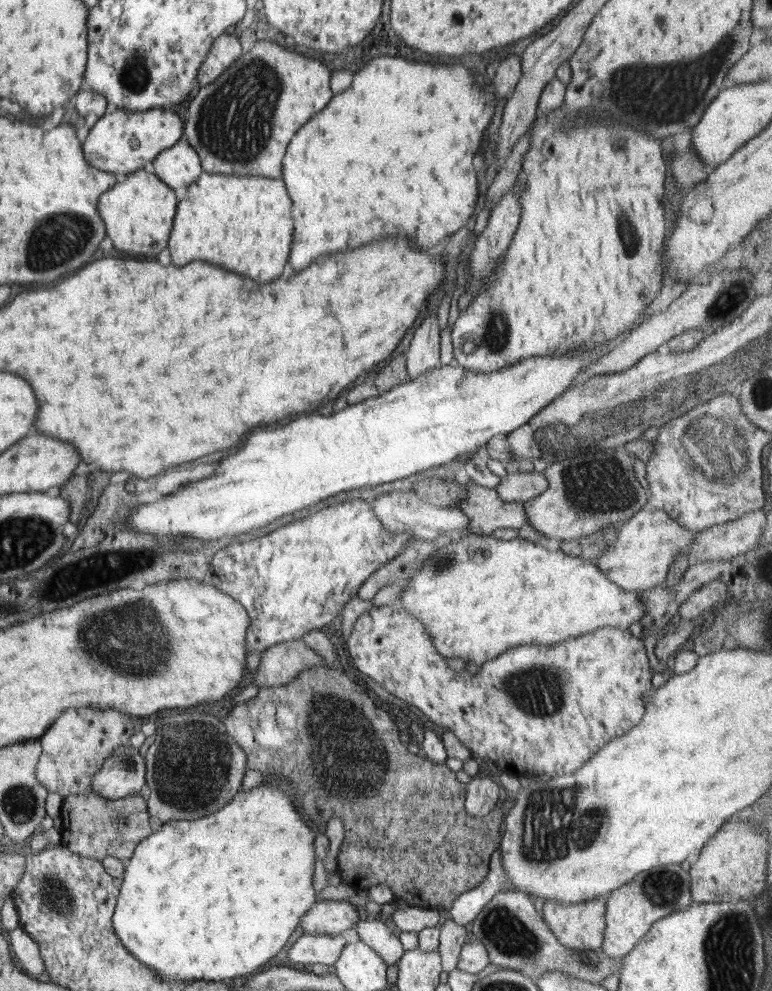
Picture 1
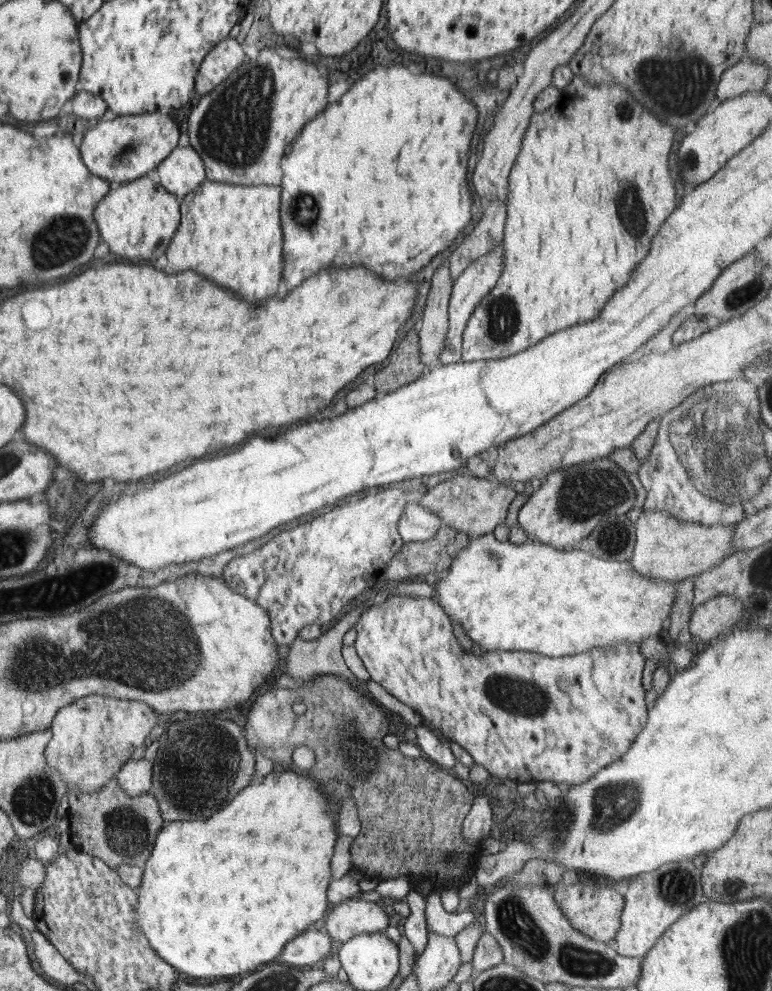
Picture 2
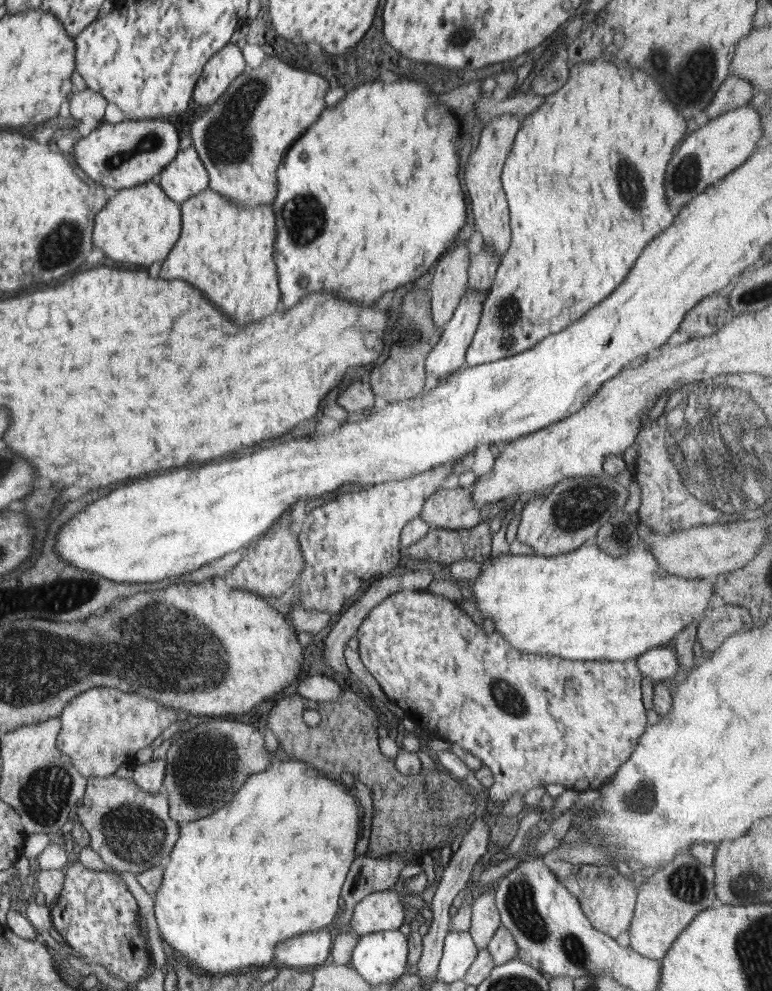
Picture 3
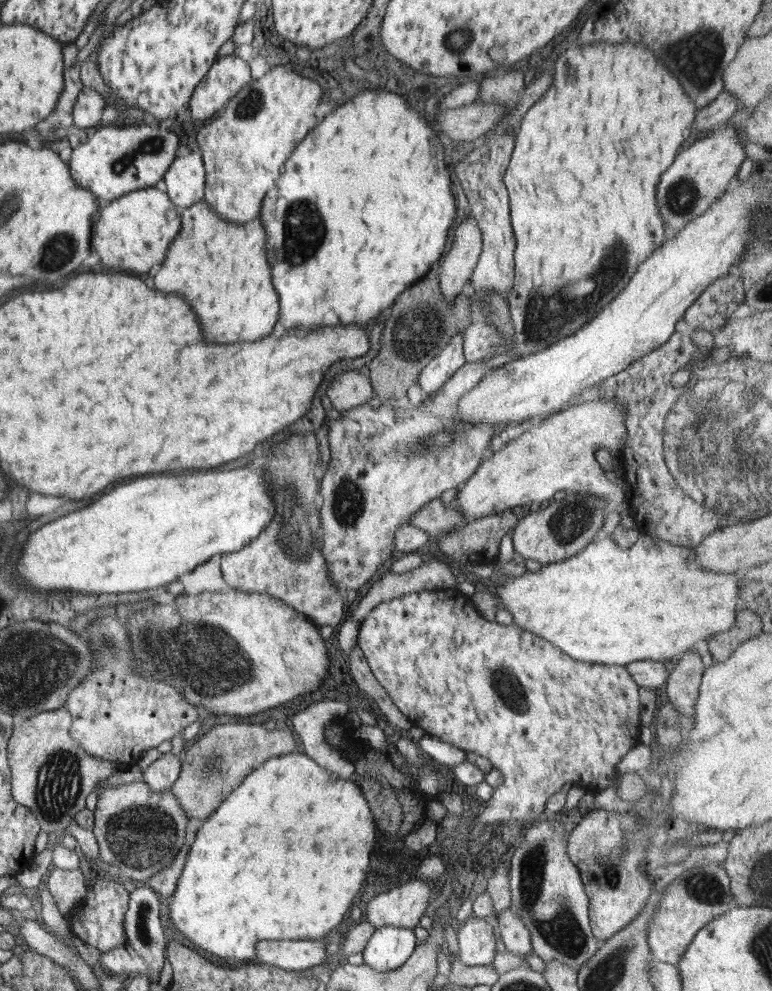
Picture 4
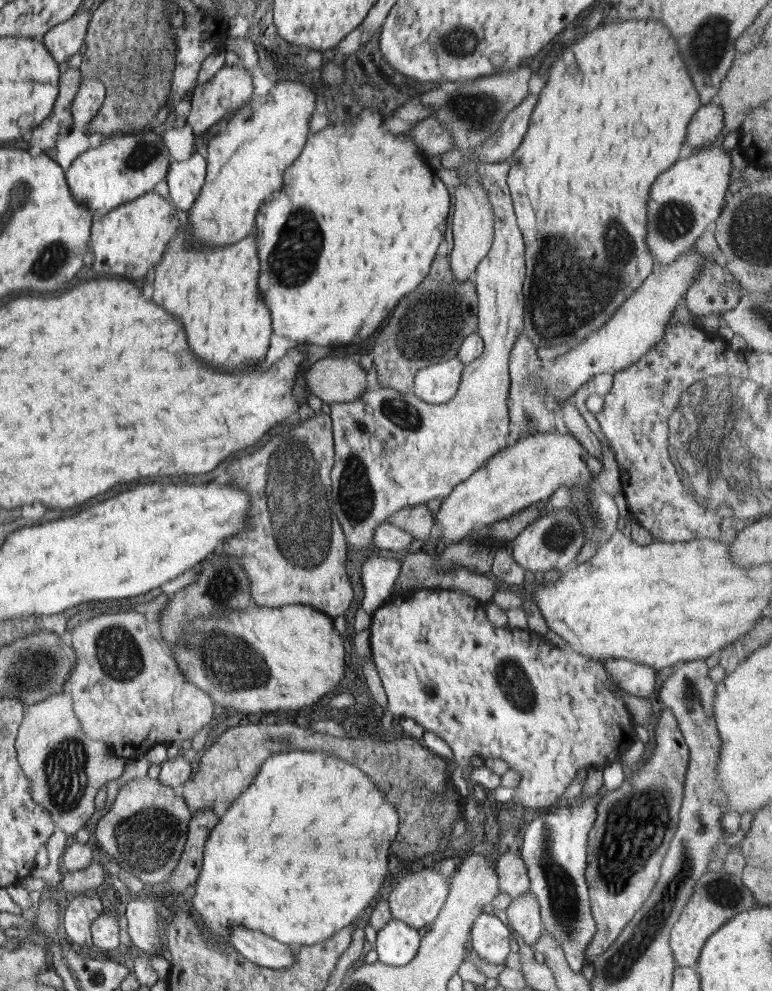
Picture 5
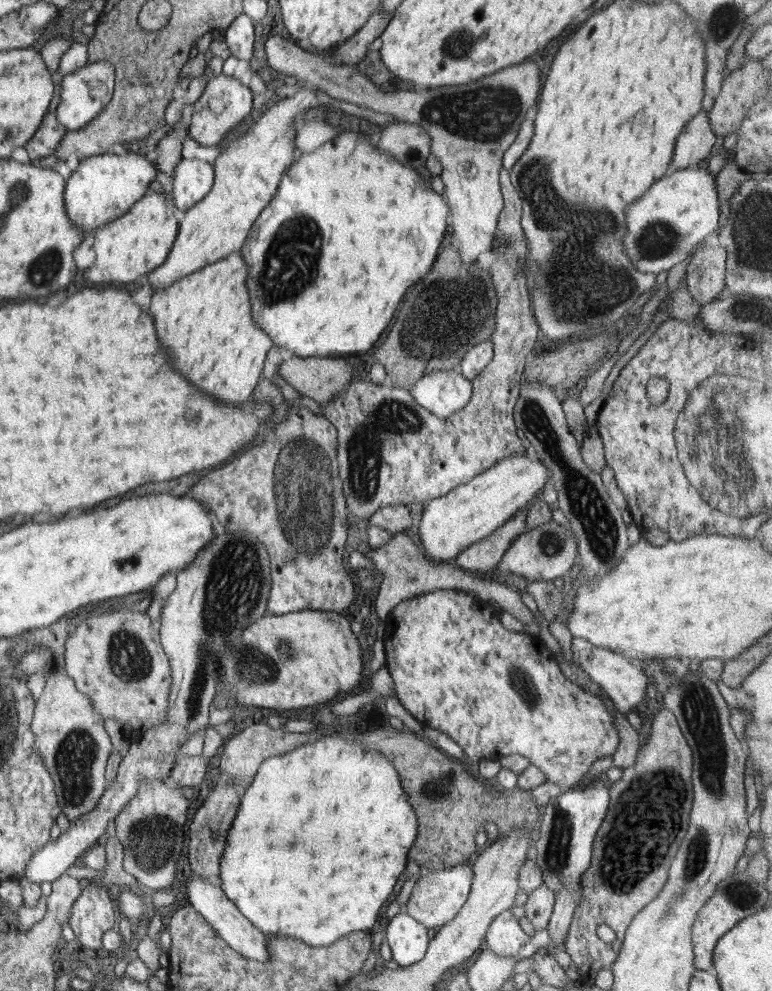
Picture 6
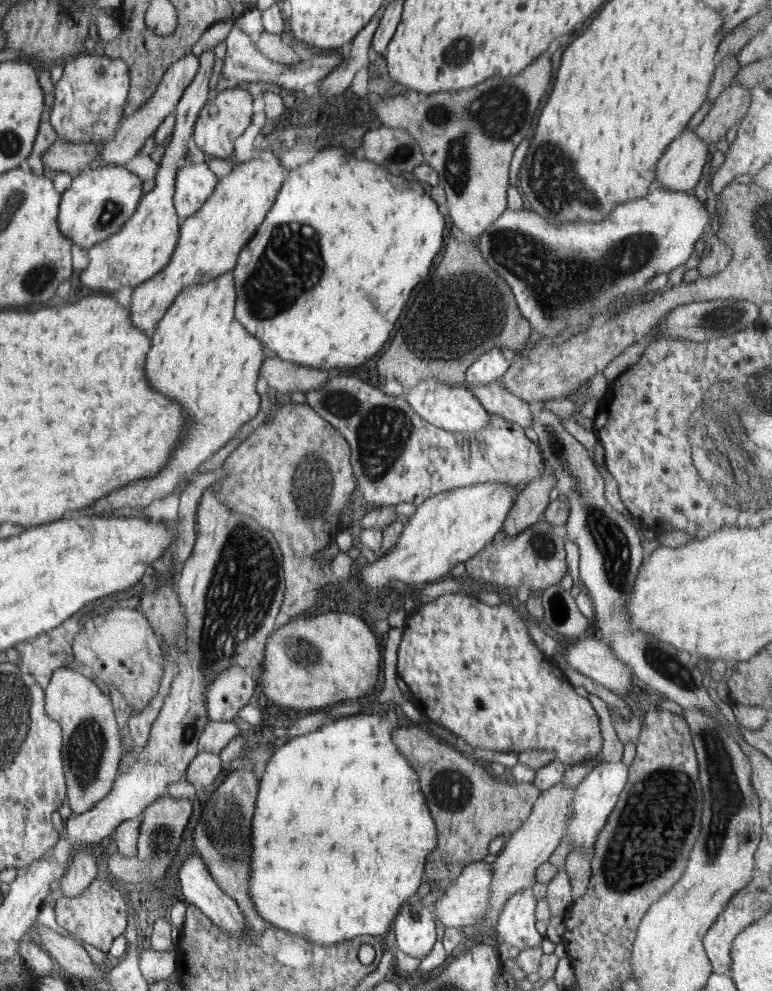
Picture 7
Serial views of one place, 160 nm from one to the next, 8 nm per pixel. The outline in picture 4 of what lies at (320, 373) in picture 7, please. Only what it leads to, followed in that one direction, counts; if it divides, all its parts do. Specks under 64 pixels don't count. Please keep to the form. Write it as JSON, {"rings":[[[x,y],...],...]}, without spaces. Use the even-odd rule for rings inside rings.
{"rings":[[[346,369],[334,376],[326,393],[338,411],[345,411],[368,402],[375,392],[370,380],[356,369]]]}

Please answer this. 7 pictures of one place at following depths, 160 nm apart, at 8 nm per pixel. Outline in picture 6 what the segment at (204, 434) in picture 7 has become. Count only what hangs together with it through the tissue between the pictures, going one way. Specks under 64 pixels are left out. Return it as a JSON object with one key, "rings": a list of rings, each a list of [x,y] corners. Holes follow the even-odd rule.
{"rings":[[[234,252],[179,278],[168,288],[157,288],[149,311],[162,346],[170,352],[174,370],[223,404],[252,401],[268,350],[273,346],[272,339],[252,319],[244,262],[241,252]]]}

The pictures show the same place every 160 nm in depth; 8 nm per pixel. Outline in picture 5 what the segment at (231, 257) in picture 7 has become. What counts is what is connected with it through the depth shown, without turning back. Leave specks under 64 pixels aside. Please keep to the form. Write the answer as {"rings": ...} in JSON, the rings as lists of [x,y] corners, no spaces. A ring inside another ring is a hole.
{"rings":[[[278,80],[278,82],[275,82],[275,87],[266,96],[253,94],[248,102],[245,102],[236,110],[236,114],[234,114],[234,117],[226,124],[226,128],[219,131],[218,134],[209,141],[207,149],[206,183],[204,187],[202,187],[198,199],[194,202],[194,206],[188,211],[190,213],[187,220],[189,224],[189,237],[192,241],[196,240],[196,245],[200,245],[200,247],[224,247],[225,245],[235,244],[251,234],[251,231],[255,228],[256,214],[260,206],[264,203],[264,200],[276,194],[280,188],[284,186],[284,171],[297,159],[297,156],[300,156],[304,148],[306,138],[308,138],[311,114],[315,111],[315,102],[316,94],[314,94],[312,90],[308,90],[306,86],[302,86],[302,84],[298,84],[298,82],[290,82],[290,80],[286,80],[286,82]]]}

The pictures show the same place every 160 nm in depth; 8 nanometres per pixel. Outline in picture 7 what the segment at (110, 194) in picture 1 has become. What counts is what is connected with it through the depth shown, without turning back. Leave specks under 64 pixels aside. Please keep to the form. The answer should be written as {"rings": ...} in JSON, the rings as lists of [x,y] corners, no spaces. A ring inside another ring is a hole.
{"rings":[[[212,48],[206,49],[198,57],[198,74],[183,90],[175,108],[175,127],[171,134],[170,145],[162,157],[157,170],[156,186],[140,200],[136,211],[123,224],[120,230],[100,241],[88,251],[89,263],[81,272],[81,285],[93,290],[116,290],[124,285],[134,288],[145,280],[156,276],[172,258],[180,234],[180,219],[174,207],[175,176],[178,168],[185,163],[187,146],[193,136],[193,128],[202,107],[208,98],[208,88],[217,76],[219,62],[214,58]]]}

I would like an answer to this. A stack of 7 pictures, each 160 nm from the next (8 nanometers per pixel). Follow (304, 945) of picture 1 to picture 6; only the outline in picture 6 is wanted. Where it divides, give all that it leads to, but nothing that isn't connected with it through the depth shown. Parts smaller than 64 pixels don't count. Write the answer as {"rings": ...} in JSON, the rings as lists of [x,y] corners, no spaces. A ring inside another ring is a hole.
{"rings":[[[192,874],[187,881],[187,894],[191,905],[234,951],[257,961],[264,962],[269,959],[266,936],[263,936],[260,930],[238,910],[238,907],[225,895],[219,885],[212,884],[209,880]]]}

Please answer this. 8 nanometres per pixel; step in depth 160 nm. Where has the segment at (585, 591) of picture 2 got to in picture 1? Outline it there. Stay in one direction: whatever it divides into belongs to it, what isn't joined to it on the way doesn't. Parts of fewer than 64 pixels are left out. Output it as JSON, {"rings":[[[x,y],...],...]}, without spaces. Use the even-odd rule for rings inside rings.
{"rings":[[[474,532],[444,540],[441,546],[423,562],[422,569],[407,581],[407,587],[398,604],[402,610],[414,615],[425,624],[423,627],[429,632],[431,639],[435,642],[437,651],[444,657],[444,660],[450,659],[451,656],[459,656],[462,657],[461,659],[466,664],[475,663],[476,666],[484,665],[485,662],[494,660],[500,653],[524,644],[558,644],[562,640],[578,638],[587,632],[595,632],[605,626],[626,630],[635,622],[640,622],[641,618],[647,613],[647,606],[642,600],[642,592],[628,592],[621,586],[614,584],[605,576],[601,568],[597,567],[595,559],[586,556],[573,557],[560,549],[554,550],[554,552],[548,551],[546,547],[538,546],[534,542],[519,539],[518,537],[501,541],[492,535],[475,534]]]}

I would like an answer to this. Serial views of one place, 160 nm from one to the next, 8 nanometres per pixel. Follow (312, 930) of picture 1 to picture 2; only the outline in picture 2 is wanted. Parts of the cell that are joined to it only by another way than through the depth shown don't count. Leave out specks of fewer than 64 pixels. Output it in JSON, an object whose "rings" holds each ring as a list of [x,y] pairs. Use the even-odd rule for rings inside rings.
{"rings":[[[356,897],[336,904],[325,915],[325,931],[338,943],[360,933],[380,933],[390,926],[390,916],[379,903]]]}

